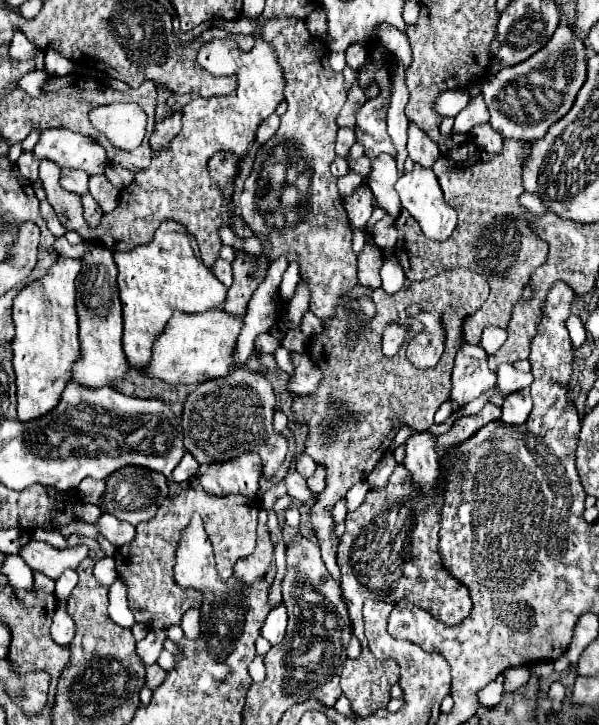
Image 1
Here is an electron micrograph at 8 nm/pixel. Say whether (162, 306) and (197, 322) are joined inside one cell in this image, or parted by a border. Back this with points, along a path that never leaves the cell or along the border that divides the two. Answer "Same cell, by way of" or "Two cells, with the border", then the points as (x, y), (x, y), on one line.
Two cells, with the border (139, 370), (147, 367), (148, 363), (150, 363), (152, 345), (176, 311), (192, 314), (222, 307)

